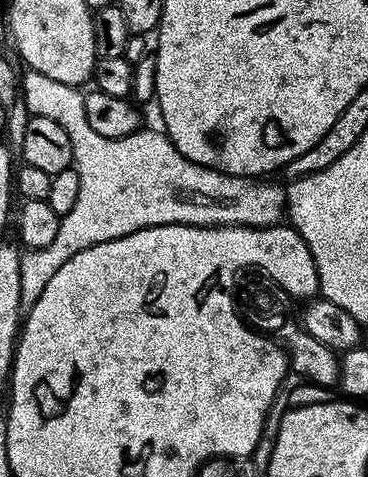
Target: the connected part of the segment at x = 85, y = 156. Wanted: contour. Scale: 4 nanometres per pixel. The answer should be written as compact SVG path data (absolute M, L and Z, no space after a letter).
M27 69L25 73L20 78L20 98L23 103L26 101L29 113L36 118L56 120L56 124L68 132L68 140L72 140L74 166L78 170L78 195L70 211L61 215L60 232L56 232L52 244L23 253L20 260L20 304L23 308L34 306L36 300L40 300L40 292L48 288L48 280L52 280L52 276L56 276L56 272L76 256L76 252L84 252L84 248L128 236L137 230L149 226L277 226L283 221L286 214L285 185L277 186L270 182L274 180L241 178L196 164L185 158L161 129L139 128L135 134L123 138L100 136L100 132L95 132L88 124L88 116L84 113L86 94L79 87L60 84L44 76L44 72Z

